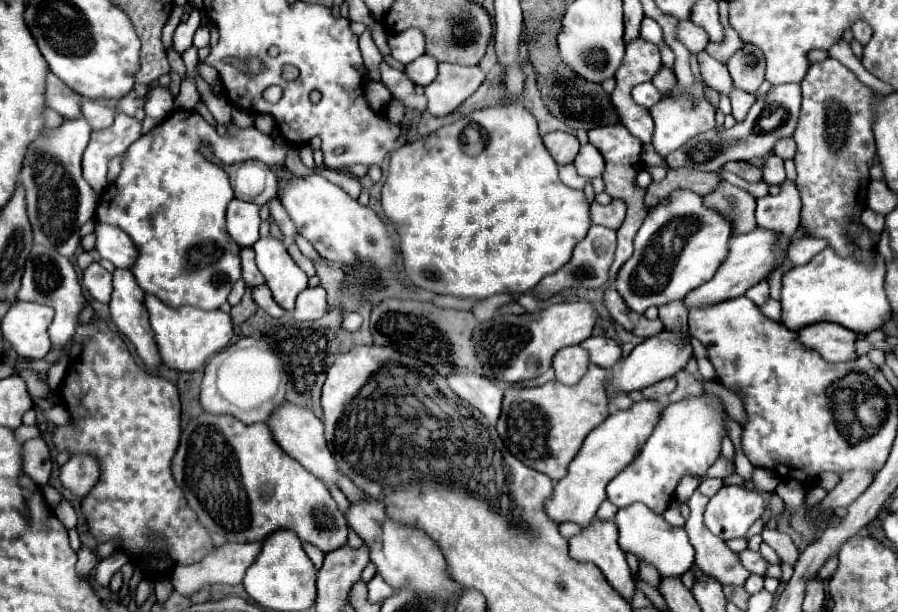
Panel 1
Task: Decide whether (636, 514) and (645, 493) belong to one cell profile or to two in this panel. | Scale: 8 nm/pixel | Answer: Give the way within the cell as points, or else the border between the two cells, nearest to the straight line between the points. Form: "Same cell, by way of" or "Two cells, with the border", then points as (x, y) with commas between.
Two cells, with the border (618, 508), (627, 507), (633, 505), (634, 503), (640, 502), (646, 505), (646, 507), (649, 507), (652, 511), (655, 511), (658, 515), (663, 515)

